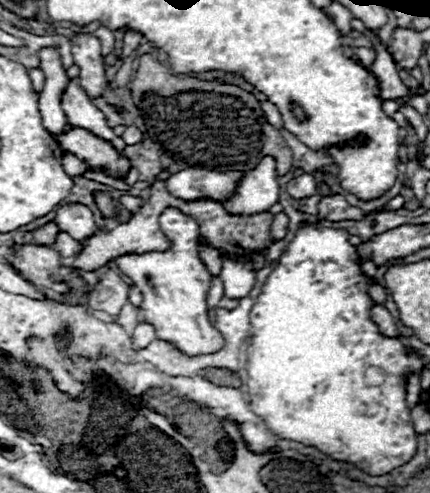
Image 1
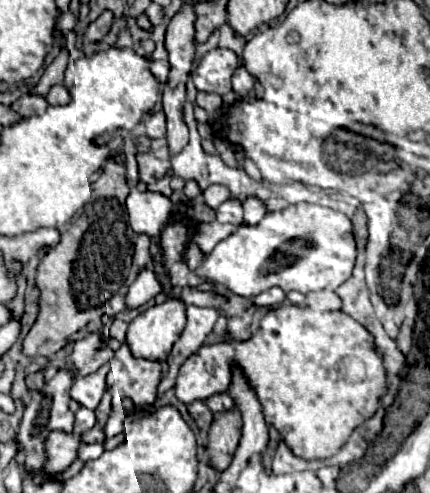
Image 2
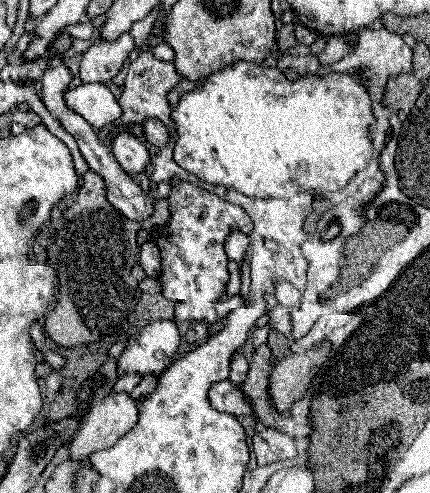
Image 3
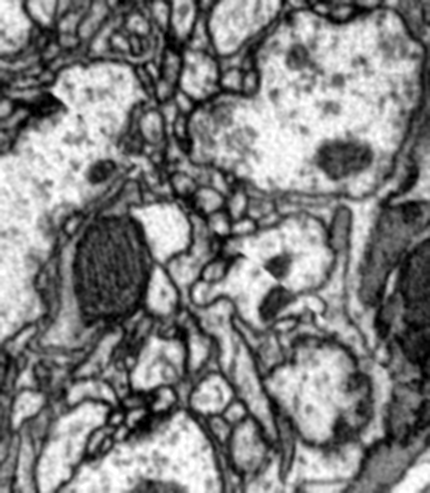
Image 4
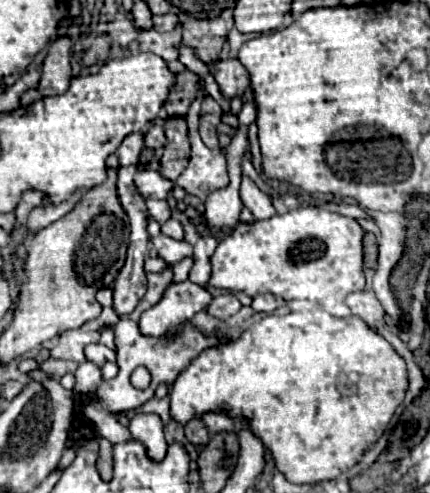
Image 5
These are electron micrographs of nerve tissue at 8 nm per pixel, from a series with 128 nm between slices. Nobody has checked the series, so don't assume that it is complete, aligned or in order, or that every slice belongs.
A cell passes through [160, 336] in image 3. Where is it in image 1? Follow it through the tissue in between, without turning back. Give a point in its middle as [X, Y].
[77, 108]

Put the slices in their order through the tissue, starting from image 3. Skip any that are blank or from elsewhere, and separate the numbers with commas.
3, 1, 4, 2, 5

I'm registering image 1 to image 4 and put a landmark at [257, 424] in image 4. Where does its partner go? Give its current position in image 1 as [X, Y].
[42, 261]

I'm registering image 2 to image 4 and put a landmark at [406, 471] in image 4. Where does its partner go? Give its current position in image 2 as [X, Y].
[394, 453]

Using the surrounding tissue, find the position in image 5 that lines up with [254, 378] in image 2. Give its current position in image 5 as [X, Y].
[256, 389]

